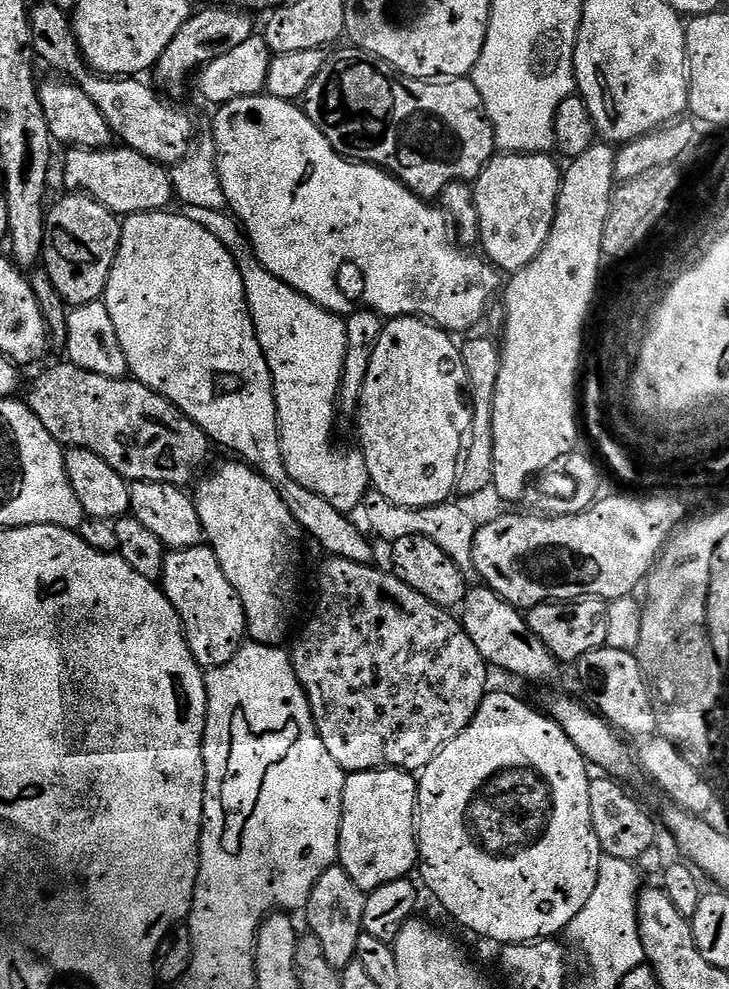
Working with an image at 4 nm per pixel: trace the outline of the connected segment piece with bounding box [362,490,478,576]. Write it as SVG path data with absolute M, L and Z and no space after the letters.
M375 490L369 491L365 496L365 502L362 506L362 513L366 516L367 529L375 534L385 543L391 544L400 538L410 537L411 534L418 534L438 542L442 550L446 551L466 576L473 575L475 568L473 566L473 542L476 538L477 523L473 518L456 502L439 504L434 507L406 508L400 507L396 503L390 502L382 494Z

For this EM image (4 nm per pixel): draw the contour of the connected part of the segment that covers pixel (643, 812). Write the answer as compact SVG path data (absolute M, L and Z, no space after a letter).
M615 778L589 779L590 822L603 855L639 862L646 850L657 847L656 826L647 810L627 792L625 785Z

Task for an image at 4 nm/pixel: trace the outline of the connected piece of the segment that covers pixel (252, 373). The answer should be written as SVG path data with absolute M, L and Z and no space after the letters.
M172 210L140 212L136 216L127 217L120 229L120 249L116 255L114 266L110 270L110 278L102 299L106 310L110 310L110 318L114 321L114 330L118 330L118 342L122 342L122 354L126 354L129 373L135 379L143 382L150 390L162 394L174 406L181 408L208 435L208 439L213 445L221 444L222 447L229 448L232 451L229 453L242 458L243 463L252 465L257 472L262 473L278 490L282 502L286 502L286 508L290 510L290 514L294 514L300 531L304 533L305 537L312 539L313 536L331 557L358 562L359 564L373 563L372 544L368 541L368 538L370 539L369 533L363 527L360 529L352 521L353 517L349 513L334 510L334 506L330 506L330 502L326 502L326 498L318 498L318 494L314 494L314 490L306 490L306 486L298 486L298 482L294 482L294 478L290 478L290 474L286 470L286 462L280 457L280 427L278 426L270 366L266 362L264 351L256 337L254 322L252 321L252 309L248 306L246 290L244 289L244 279L230 249L222 246L222 242L218 242L218 238L214 238L214 234L210 234L210 230L202 230L202 226L198 226L198 222L190 222L190 218L186 218L182 214L176 213L175 216Z

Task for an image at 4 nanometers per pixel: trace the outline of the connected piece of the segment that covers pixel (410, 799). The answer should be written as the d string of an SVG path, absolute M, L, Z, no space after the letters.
M376 768L373 772L349 772L345 775L338 864L346 870L346 874L350 874L350 878L354 878L354 886L366 894L378 890L378 886L386 886L386 882L405 879L409 875L408 871L417 867L417 787L417 777L403 768Z

